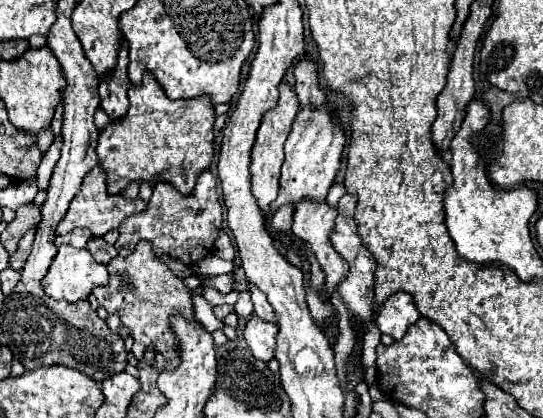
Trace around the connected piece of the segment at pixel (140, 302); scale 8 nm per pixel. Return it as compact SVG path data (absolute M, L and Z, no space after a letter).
M141 241L131 257L115 257L109 265L109 285L95 289L95 297L107 313L119 315L121 323L131 331L133 355L141 359L147 349L155 349L155 365L159 371L171 371L179 367L179 341L171 329L169 317L181 315L187 321L195 321L193 293L185 283L171 273L171 269L161 263L151 247L151 243Z

